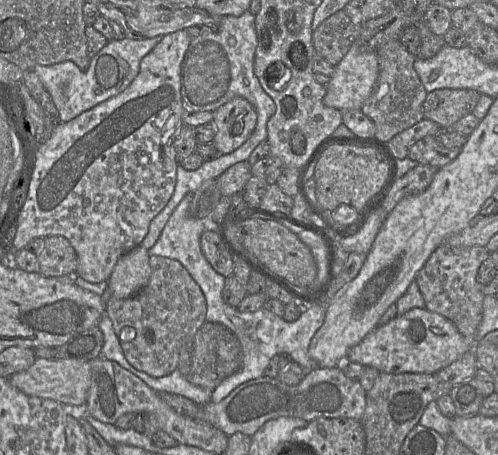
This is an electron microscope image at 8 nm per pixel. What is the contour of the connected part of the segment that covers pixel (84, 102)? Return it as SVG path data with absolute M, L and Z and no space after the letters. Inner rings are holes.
M156 36L143 40L124 38L122 40L110 40L95 56L91 57L86 70L81 70L75 63L65 61L53 65L37 65L33 71L41 79L46 91L51 95L58 110L61 122L68 122L81 113L123 92L139 73L140 62L161 40L163 36Z

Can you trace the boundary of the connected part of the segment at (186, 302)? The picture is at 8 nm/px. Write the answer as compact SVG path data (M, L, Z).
M150 256L151 276L147 285L126 299L111 297L106 312L112 321L127 361L137 370L159 378L170 375L180 352L192 349L197 331L205 322L207 302L199 285L177 260Z

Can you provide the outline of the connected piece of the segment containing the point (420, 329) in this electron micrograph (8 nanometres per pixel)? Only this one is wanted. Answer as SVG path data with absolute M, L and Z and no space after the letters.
M412 308L388 323L374 328L348 351L347 361L391 374L435 374L465 352L474 350L475 341L478 340L466 339L456 326L442 315L426 308Z

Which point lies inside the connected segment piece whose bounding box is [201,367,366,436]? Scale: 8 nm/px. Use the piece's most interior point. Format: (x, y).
(324, 392)

